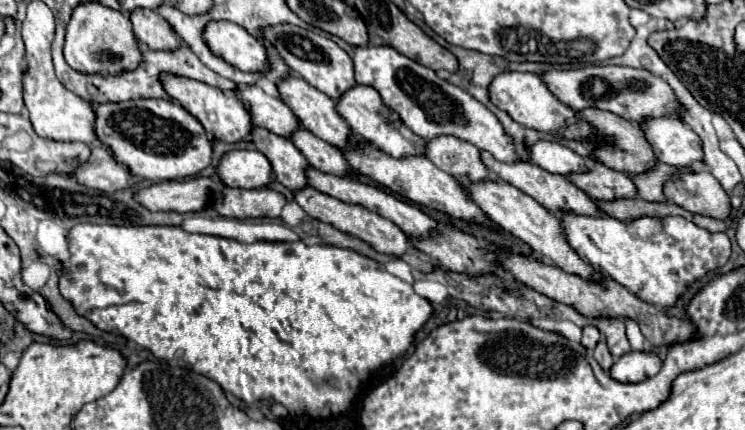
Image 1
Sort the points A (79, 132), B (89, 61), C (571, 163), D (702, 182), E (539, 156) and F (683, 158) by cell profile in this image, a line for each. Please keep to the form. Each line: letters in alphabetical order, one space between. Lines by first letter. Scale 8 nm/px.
A
B
C E
D
F

